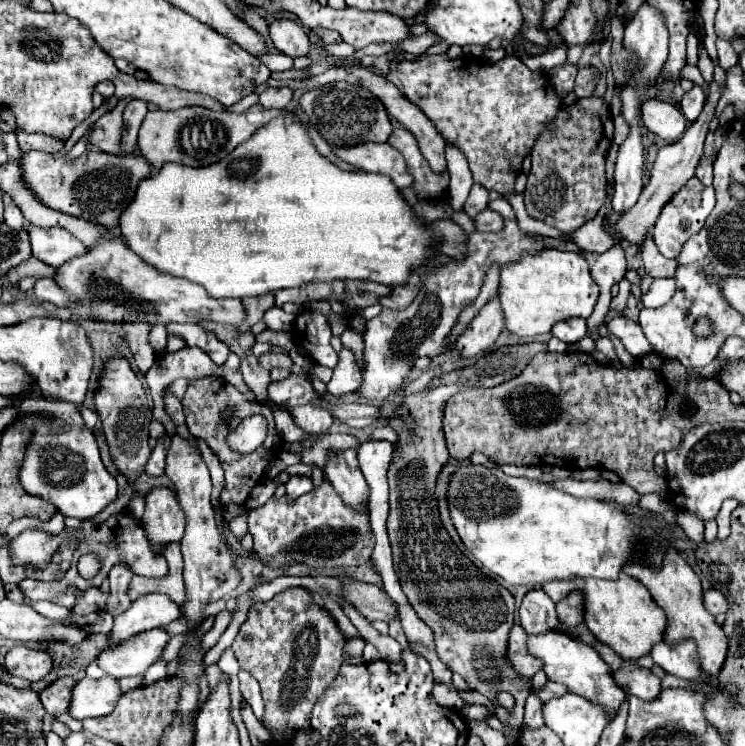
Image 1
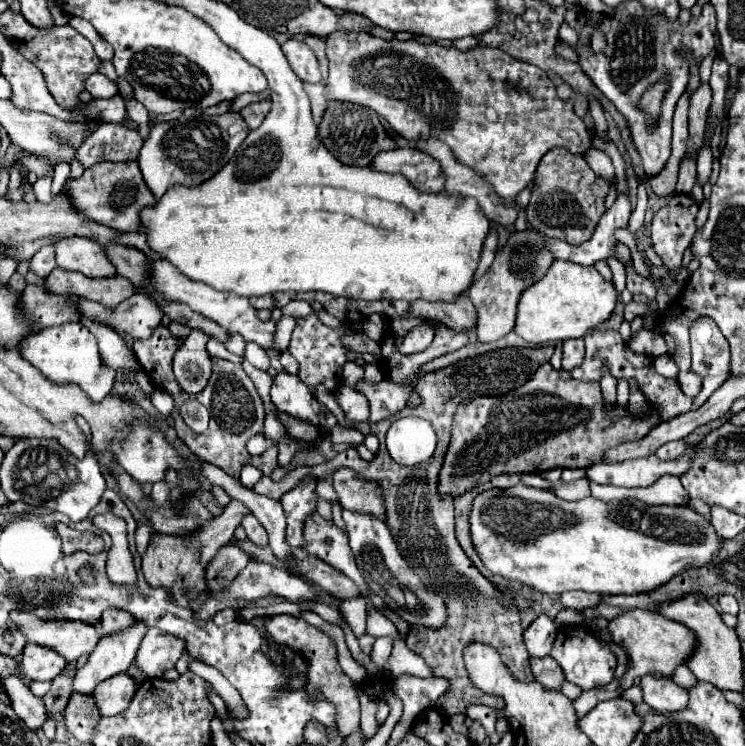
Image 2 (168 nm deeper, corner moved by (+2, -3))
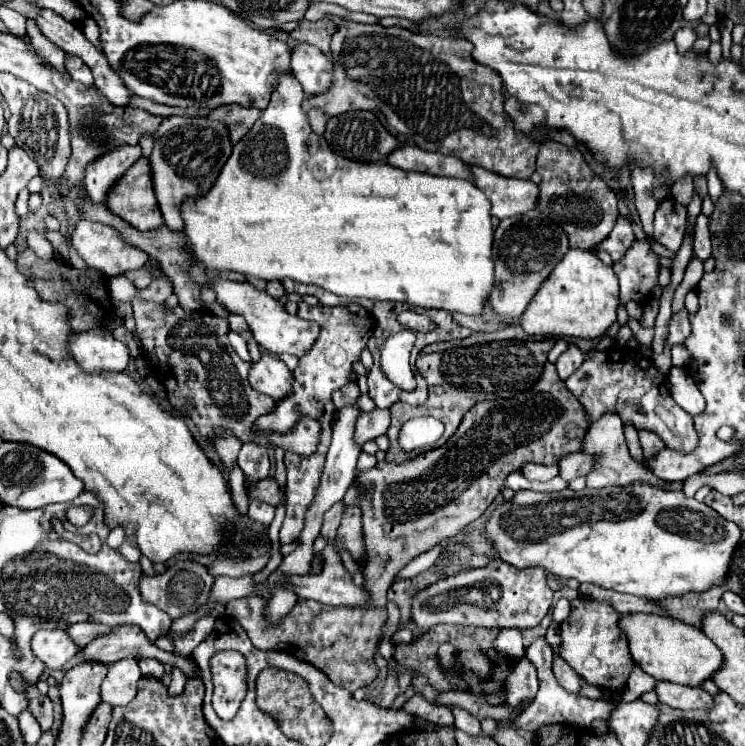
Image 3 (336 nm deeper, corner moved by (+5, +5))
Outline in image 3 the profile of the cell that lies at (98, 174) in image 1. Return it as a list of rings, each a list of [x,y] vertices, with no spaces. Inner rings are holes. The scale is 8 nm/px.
[[[140,157],[114,183],[114,187],[110,187],[106,207],[140,231],[148,231],[164,223],[162,213],[158,211],[158,201],[154,199],[154,189],[150,187],[150,167],[146,157]]]

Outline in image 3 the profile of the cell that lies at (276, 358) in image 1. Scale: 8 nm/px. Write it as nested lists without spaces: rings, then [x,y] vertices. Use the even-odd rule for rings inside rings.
[[[230,315],[230,317],[228,317],[228,323],[230,323],[230,331],[234,331],[234,333],[242,335],[246,341],[250,341],[250,339],[252,339],[252,333],[244,327],[244,325],[246,325],[246,321],[244,321],[240,315]]]

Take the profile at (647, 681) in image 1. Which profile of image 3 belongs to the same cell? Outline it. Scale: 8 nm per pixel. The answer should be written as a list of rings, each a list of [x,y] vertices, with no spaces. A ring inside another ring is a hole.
[[[656,681],[656,695],[660,703],[666,703],[674,709],[708,709],[712,695],[700,687],[676,685],[670,681]]]

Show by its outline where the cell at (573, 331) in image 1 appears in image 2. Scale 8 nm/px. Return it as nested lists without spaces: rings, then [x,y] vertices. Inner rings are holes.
[[[567,339],[563,343],[563,369],[571,371],[573,367],[579,367],[583,359],[585,359],[583,339]]]

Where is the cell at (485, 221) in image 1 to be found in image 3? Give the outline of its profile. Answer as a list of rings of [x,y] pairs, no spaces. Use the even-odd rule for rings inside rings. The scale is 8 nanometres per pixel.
[[[280,73],[278,85],[272,91],[272,99],[268,107],[262,111],[260,119],[254,123],[254,127],[234,145],[232,155],[228,157],[226,165],[222,167],[218,179],[214,181],[212,189],[202,197],[186,197],[180,205],[182,217],[184,217],[184,235],[188,239],[186,247],[190,255],[196,259],[196,263],[204,263],[210,271],[220,273],[240,273],[240,275],[252,275],[264,281],[282,281],[282,279],[294,279],[298,283],[312,283],[318,285],[330,293],[350,297],[350,299],[380,299],[380,301],[406,301],[408,305],[420,305],[420,307],[436,307],[446,311],[456,311],[464,315],[480,315],[482,305],[488,299],[490,287],[494,285],[494,263],[492,263],[492,223],[490,223],[490,201],[486,195],[468,179],[454,179],[454,177],[438,177],[428,173],[416,173],[416,171],[404,171],[398,167],[392,167],[388,163],[358,163],[350,159],[342,159],[340,155],[334,155],[324,141],[324,137],[316,135],[308,123],[306,113],[302,111],[304,91],[298,79],[294,79],[292,73]]]

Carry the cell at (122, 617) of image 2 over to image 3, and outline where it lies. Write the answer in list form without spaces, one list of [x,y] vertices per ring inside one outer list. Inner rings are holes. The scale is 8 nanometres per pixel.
[[[124,623],[110,629],[112,629],[110,633],[96,637],[80,651],[82,659],[98,659],[102,663],[114,663],[124,657],[156,657],[162,663],[176,665],[178,655],[158,649],[136,625]]]

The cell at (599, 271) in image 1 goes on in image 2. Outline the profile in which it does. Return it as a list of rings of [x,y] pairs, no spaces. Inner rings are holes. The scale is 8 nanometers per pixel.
[[[640,184],[637,190],[637,203],[632,211],[627,229],[632,233],[636,233],[644,224],[645,214],[647,210],[648,194],[645,184]]]

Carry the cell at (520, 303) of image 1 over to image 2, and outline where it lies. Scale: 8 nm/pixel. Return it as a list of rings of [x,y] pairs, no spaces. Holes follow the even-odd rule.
[[[557,259],[541,281],[523,291],[517,309],[515,333],[533,345],[583,337],[587,331],[599,327],[611,317],[617,305],[617,297],[619,295],[615,291],[615,285],[611,281],[605,281],[595,267]]]

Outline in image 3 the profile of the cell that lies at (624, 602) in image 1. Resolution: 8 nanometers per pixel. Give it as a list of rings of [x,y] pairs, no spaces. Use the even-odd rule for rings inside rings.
[[[626,613],[620,617],[618,625],[628,637],[628,647],[634,663],[654,679],[666,679],[694,687],[710,679],[722,663],[720,649],[704,635],[704,631],[680,619],[654,613]]]

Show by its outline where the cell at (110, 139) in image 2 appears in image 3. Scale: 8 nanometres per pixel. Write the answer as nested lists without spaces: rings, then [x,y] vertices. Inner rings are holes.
[[[120,145],[96,157],[90,165],[86,165],[86,193],[96,203],[104,203],[108,187],[112,187],[114,179],[118,179],[118,175],[122,175],[122,171],[126,171],[126,167],[130,167],[130,163],[134,163],[140,155],[140,145]]]

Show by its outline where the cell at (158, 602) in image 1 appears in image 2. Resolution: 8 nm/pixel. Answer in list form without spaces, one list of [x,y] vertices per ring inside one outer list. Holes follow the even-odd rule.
[[[135,621],[133,627],[103,637],[95,651],[89,655],[87,663],[77,669],[73,677],[73,691],[81,695],[93,695],[93,687],[97,683],[127,671],[137,655],[137,647],[147,633],[147,625],[143,621]]]

